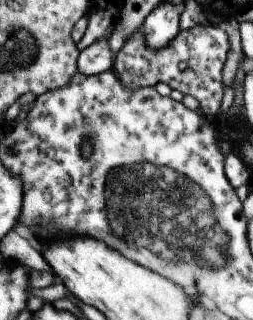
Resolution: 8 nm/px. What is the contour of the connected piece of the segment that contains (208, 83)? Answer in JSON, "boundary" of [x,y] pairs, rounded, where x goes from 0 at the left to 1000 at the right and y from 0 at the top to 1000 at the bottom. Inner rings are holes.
{"boundary":[[[794,69],[739,94],[711,91],[648,150],[625,156],[573,141],[561,84],[545,84],[502,113],[482,150],[466,156],[451,216],[482,269],[506,284],[648,256],[680,281],[763,300],[783,316],[783,344],[798,359],[846,363],[866,347],[889,281],[874,225],[905,156],[897,106],[822,69]],[[711,194],[727,200],[727,213],[696,209]]]}

